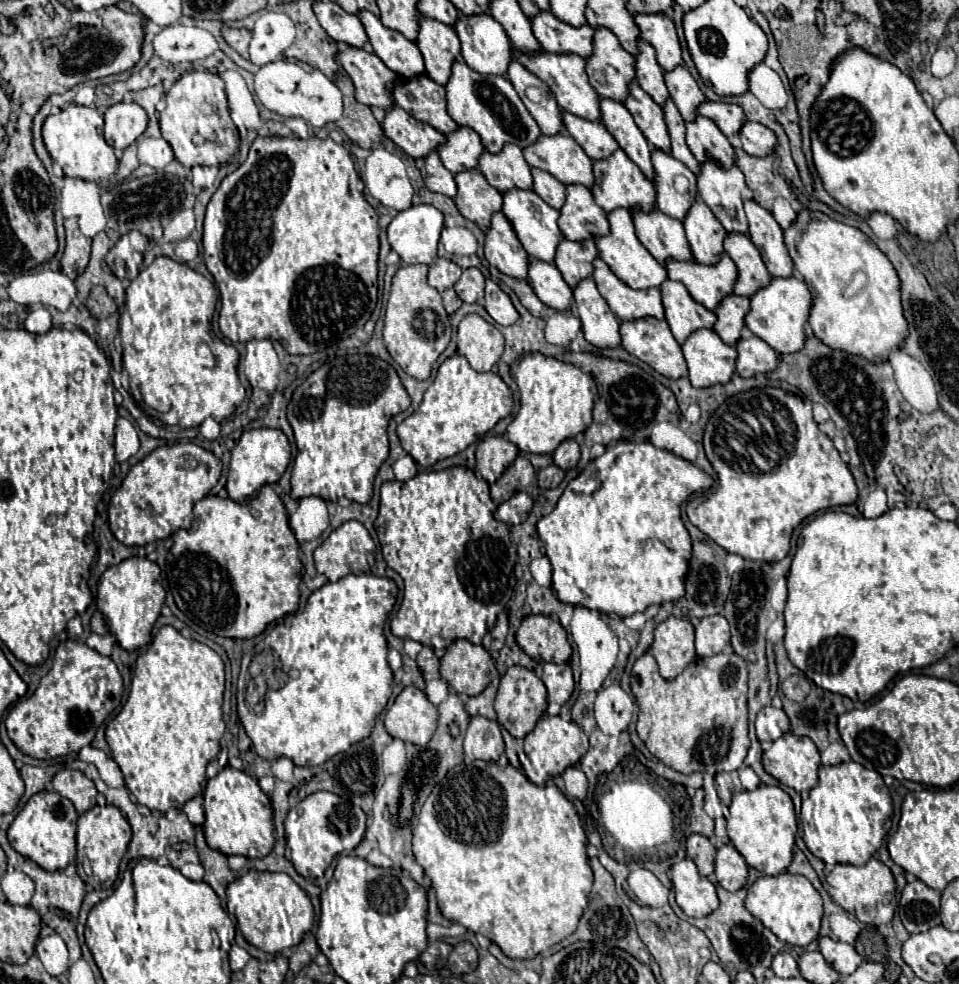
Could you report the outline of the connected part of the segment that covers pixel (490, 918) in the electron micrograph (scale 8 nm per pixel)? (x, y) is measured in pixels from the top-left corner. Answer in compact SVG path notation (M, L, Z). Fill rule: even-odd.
M482 759L466 761L460 767L450 769L448 775L432 789L426 803L422 805L422 813L420 813L418 825L414 827L412 835L414 835L412 837L414 857L432 881L432 889L436 891L436 899L438 899L438 907L440 907L442 915L450 921L464 925L468 931L488 937L492 943L496 943L502 949L502 953L506 957L534 959L538 953L550 949L552 945L560 943L562 939L566 939L568 935L572 935L576 931L578 919L582 917L582 911L588 905L588 895L592 889L592 869L590 869L588 857L586 857L586 833L580 825L576 807L564 797L564 793L556 785L544 785L544 787L534 785L518 769L514 769L510 765L500 767L496 761L482 761Z

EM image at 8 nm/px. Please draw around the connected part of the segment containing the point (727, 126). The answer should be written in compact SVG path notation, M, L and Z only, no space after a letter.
M706 101L706 103L698 109L698 113L700 113L702 117L712 119L726 137L740 135L740 129L742 129L744 123L746 123L746 117L744 117L742 107L730 105L730 103L712 103L712 101Z

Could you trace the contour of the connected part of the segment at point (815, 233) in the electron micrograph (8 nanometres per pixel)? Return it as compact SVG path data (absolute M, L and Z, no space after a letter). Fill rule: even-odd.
M818 211L798 213L796 223L784 231L784 239L796 271L804 275L814 297L808 319L814 335L832 349L864 357L874 365L886 363L890 351L900 349L908 337L900 277L890 259L860 229L834 221ZM858 271L868 275L868 285L860 293L848 295L846 287Z

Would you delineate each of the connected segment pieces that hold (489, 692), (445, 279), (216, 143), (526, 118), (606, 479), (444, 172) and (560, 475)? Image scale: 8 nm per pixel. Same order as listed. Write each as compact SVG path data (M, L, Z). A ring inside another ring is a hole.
M499 678L493 679L490 685L488 685L480 695L466 699L466 711L468 711L472 717L474 717L474 715L482 715L482 717L486 717L486 719L496 719L496 713L492 705L494 705L499 681Z
M438 257L434 261L434 265L430 265L428 285L434 287L438 293L444 293L446 289L450 289L460 279L460 273L462 273L462 269L456 263Z
M196 69L178 77L166 93L166 107L160 113L162 137L172 145L176 159L184 167L220 165L230 161L238 151L238 129L230 119L230 109L224 93L224 81L208 71Z
M456 61L456 65L452 67L452 81L448 81L446 85L446 97L448 97L448 115L460 127L474 129L482 137L482 143L490 153L502 151L506 143L514 143L526 149L534 145L542 135L538 123L524 107L516 89L506 77L482 75L470 69L466 63Z
M620 441L616 445L606 447L606 453L600 455L598 459L590 461L586 465L586 469L568 483L568 487L564 489L562 497L558 499L558 505L554 507L552 513L544 515L538 521L538 535L544 543L544 551L546 556L552 563L552 589L556 593L556 597L562 603L570 603L570 605L580 605L580 607L588 607L588 609L596 609L600 613L616 613L620 617L628 617L634 615L638 611L646 611L646 607L650 605L660 605L664 601L678 601L684 595L684 575L689 569L690 553L692 553L692 543L690 543L690 535L680 519L680 505L682 501L686 501L690 495L696 491L706 491L712 485L712 477L706 475L702 469L698 469L694 463L688 463L686 459L676 457L670 451L664 449L656 449L652 443L642 441L642 443L630 443L630 441Z
M432 151L426 159L424 159L424 167L422 167L422 177L424 177L424 183L430 191L436 191L436 193L442 193L446 197L456 197L458 193L458 187L456 187L456 181L454 181L454 175L442 165L440 157L436 151Z
M548 465L548 467L538 471L538 485L542 489L556 487L556 485L560 485L562 479L564 479L564 471L560 467L556 467L556 465Z

